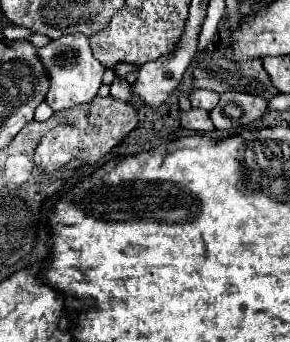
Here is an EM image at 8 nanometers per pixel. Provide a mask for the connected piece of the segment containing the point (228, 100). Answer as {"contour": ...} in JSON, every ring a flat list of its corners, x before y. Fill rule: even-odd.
{"contour":[[226,92,220,96,218,106,210,112,210,118,218,130,234,130,244,128,250,122,264,116,268,110,268,102,260,96,242,94,242,92]]}

